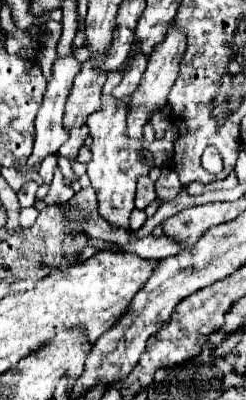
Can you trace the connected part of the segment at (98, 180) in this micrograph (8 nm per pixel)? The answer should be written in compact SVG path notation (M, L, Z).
M109 71L107 83L103 87L101 95L101 109L89 115L87 125L91 129L91 161L87 163L87 175L91 179L91 187L97 193L99 199L99 215L107 219L115 227L127 227L129 229L129 213L135 209L133 197L135 197L135 181L139 175L147 175L153 167L153 157L143 147L139 139L131 139L127 135L127 115L129 105L123 103L113 95L113 89L119 85L123 77L123 71Z

